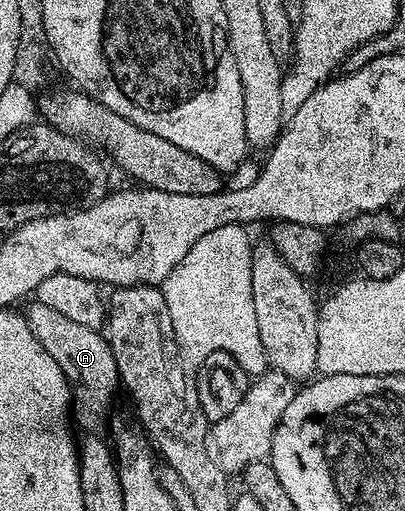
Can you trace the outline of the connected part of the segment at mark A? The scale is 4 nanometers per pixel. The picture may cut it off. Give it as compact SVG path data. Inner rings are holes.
M32 301L29 305L26 318L42 349L46 349L46 353L58 361L58 369L62 369L68 379L68 385L72 389L75 422L77 419L85 427L85 432L99 432L99 427L108 419L108 410L112 407L116 390L119 392L122 387L118 365L107 338L97 328L81 325L63 313L58 313L58 309L50 309L50 305L42 305L38 301Z

